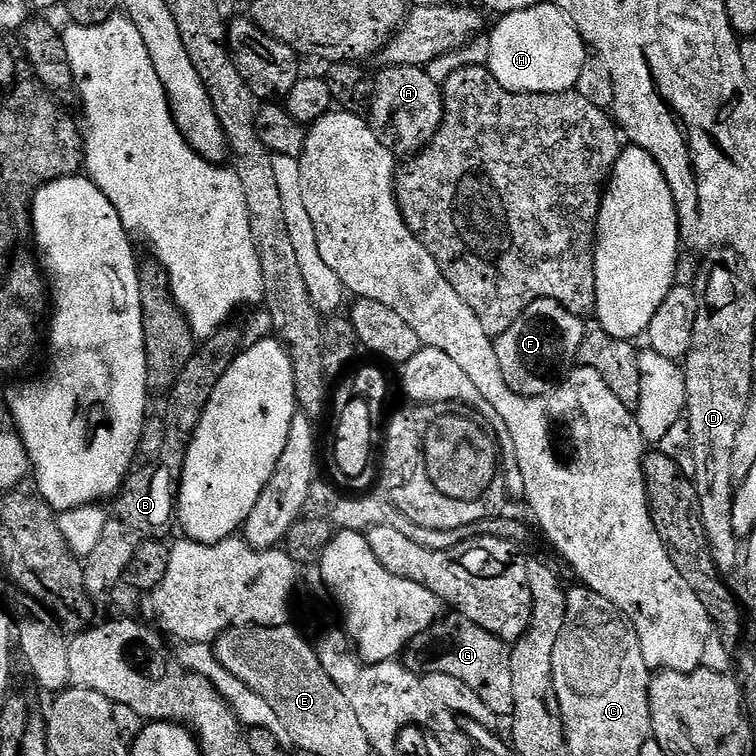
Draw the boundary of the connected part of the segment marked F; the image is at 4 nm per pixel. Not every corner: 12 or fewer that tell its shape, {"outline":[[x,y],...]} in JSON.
{"outline":[[536,300],[494,340],[506,386],[546,396],[577,363],[584,323]]}

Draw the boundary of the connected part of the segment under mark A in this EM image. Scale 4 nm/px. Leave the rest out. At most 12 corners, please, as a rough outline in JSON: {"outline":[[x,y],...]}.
{"outline":[[427,67],[375,73],[370,123],[407,158],[438,134],[444,93]]}

